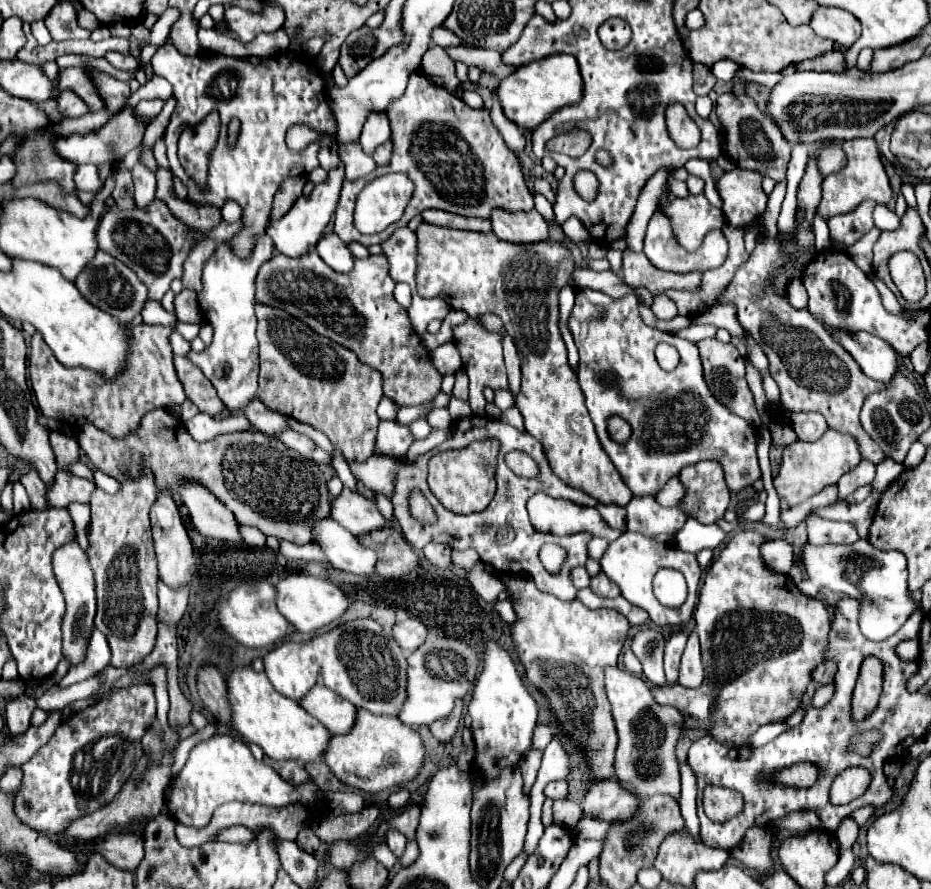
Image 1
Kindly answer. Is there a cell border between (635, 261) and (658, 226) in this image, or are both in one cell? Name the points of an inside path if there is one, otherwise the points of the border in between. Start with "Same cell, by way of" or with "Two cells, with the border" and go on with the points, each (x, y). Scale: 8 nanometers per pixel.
Two cells, with the border (643, 251), (646, 258), (660, 270), (676, 274), (702, 273)

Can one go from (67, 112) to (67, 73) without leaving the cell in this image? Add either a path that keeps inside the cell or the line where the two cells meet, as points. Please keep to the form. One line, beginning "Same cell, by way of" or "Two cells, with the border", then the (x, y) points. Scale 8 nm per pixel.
Two cells, with the border (57, 92), (63, 92), (64, 90), (71, 90), (72, 92), (75, 92), (85, 102), (87, 110)

